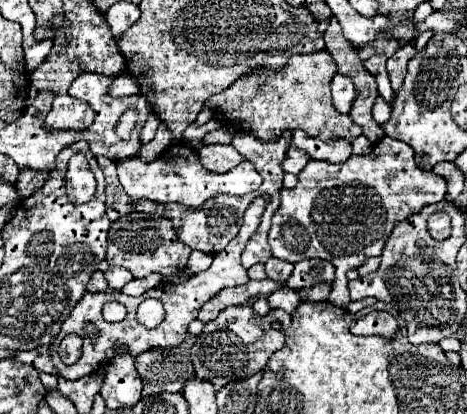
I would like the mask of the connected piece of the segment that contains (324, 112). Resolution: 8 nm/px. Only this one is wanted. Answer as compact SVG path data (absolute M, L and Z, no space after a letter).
M329 52L293 56L287 64L287 72L261 72L261 76L247 76L239 84L227 88L227 92L215 94L205 106L213 108L213 116L219 116L223 126L231 126L237 132L251 132L263 142L273 142L283 130L301 128L307 136L331 142L337 138L349 144L361 136L361 128L335 110L331 100L331 80L337 74L337 64Z

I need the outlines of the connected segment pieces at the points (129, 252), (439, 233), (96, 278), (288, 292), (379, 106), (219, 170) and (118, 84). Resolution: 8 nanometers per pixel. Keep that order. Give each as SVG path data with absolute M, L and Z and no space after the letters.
M123 216L111 224L107 262L127 268L135 278L145 278L151 272L159 272L163 276L179 274L185 270L189 254L191 254L191 248L187 248L185 244L179 244L175 230L171 228L171 220L163 220L163 218L127 220Z
M435 212L427 220L427 228L435 240L448 238L451 230L450 217L445 212Z
M95 272L87 284L87 292L105 292L105 290L109 290L109 286L103 272Z
M283 286L283 288L279 288L277 292L273 292L269 296L269 302L275 308L283 308L287 314L293 314L297 310L297 306L301 304L301 298L299 298L299 294L295 290Z
M379 96L379 98L375 100L375 104L373 104L373 118L375 118L375 122L377 122L377 124L387 122L389 114L391 114L391 106Z
M213 144L213 146L199 148L199 160L205 170L215 172L215 174L225 174L225 172L231 172L245 158L233 146Z
M121 74L113 80L113 84L107 88L109 96L113 98L119 98L119 96L131 96L137 92L137 84L135 80L129 76L129 74Z

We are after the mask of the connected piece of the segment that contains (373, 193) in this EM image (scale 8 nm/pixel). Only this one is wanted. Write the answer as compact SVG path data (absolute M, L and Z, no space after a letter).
M385 136L373 148L375 150L371 154L351 156L343 164L327 164L327 162L311 160L307 168L303 168L303 172L299 174L297 186L293 190L281 192L281 208L273 216L273 226L269 232L269 246L275 258L287 260L293 264L303 258L323 258L335 266L337 276L333 280L329 302L343 308L351 302L347 292L347 276L345 276L347 270L359 268L371 256L379 256L395 224L419 212L423 206L433 204L435 200L443 200L447 192L445 178L433 172L425 172L415 164L411 146Z

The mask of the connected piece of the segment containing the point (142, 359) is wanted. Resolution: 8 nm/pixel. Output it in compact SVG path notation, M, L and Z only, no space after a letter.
M147 350L135 358L135 368L143 382L143 396L155 396L161 392L181 392L183 384L193 376L193 364L187 356L175 352Z

